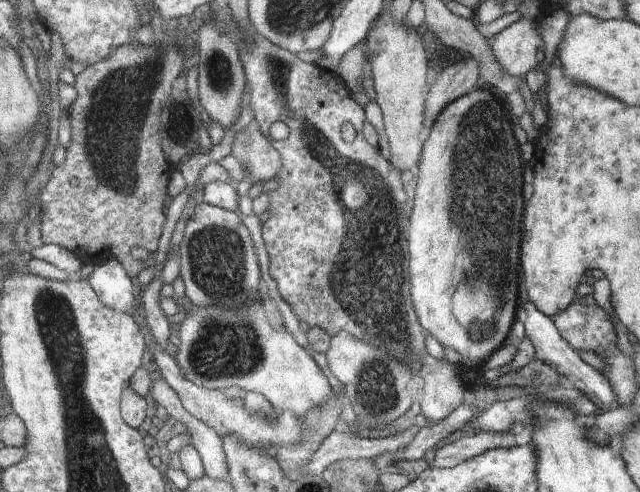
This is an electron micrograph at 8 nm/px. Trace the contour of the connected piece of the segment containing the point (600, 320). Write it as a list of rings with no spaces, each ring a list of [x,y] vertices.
[[[572,302],[564,311],[550,317],[560,337],[577,352],[603,354],[616,345],[615,323],[597,303]]]

